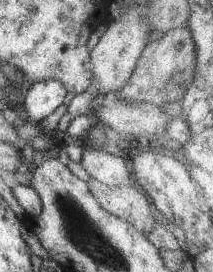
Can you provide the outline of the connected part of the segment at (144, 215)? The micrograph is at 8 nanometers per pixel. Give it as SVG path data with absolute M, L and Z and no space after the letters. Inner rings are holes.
M93 177L87 185L91 195L107 213L131 223L143 235L147 236L155 229L157 222L151 213L149 200L138 186L107 186Z

